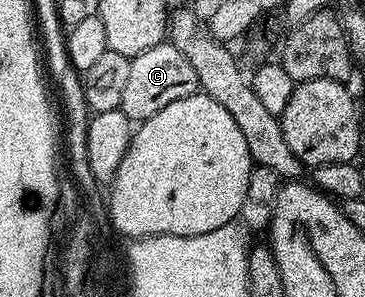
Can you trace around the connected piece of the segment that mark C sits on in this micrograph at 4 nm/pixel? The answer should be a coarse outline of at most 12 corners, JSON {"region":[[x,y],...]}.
{"region":[[171,42],[131,56],[120,110],[149,119],[200,91]]}

